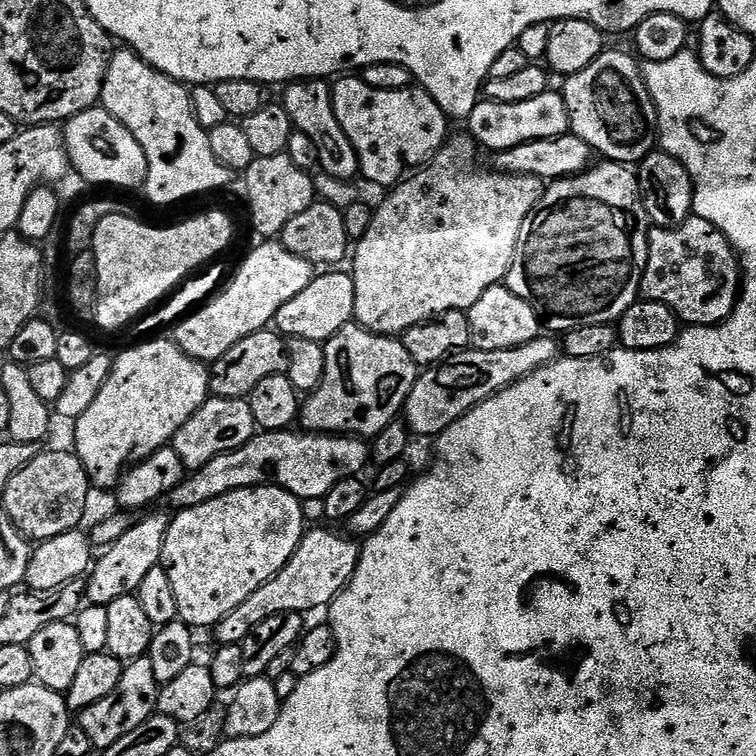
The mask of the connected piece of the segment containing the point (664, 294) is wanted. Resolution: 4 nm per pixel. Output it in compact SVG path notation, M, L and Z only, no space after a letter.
M695 214L676 228L648 229L648 257L640 279L640 296L670 306L676 319L688 326L708 328L732 313L742 287L740 258L728 239L706 218Z

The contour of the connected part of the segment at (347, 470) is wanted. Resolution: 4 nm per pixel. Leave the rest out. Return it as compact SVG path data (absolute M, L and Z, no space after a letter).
M303 430L260 432L242 446L226 454L218 454L218 458L210 458L206 466L189 471L184 481L174 486L170 503L173 509L190 510L190 506L202 506L202 502L222 498L222 494L230 494L234 490L265 486L286 490L301 502L320 502L337 482L342 482L342 478L360 476L369 464L369 445L358 436Z

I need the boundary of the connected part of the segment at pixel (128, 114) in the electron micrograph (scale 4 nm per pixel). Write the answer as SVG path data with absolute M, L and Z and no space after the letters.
M124 46L113 51L106 70L100 104L110 115L118 118L118 122L122 122L122 126L126 126L134 138L138 138L138 146L142 146L142 154L146 154L148 167L142 192L143 195L148 195L152 204L176 204L179 200L188 200L203 192L216 192L234 180L230 169L222 166L218 158L214 158L214 150L210 150L208 130L199 125L189 93L189 89L179 80L172 80L166 74L154 70L131 48Z

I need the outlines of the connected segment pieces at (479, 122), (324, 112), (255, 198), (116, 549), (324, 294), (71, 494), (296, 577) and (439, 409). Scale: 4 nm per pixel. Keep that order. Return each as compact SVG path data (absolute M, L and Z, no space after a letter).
M549 90L538 94L538 98L526 98L526 102L494 102L493 100L481 99L474 106L474 110L466 121L467 131L481 149L488 148L489 153L510 150L519 144L534 142L542 138L554 138L555 136L567 136L570 132L568 123L568 111L563 95L559 91Z
M294 80L283 92L282 103L286 114L290 114L293 129L310 137L318 150L319 171L330 174L330 178L355 181L360 176L358 154L354 146L350 146L346 130L342 130L342 126L338 126L338 118L334 118L334 102L329 81Z
M287 154L282 156L257 156L255 162L242 173L244 192L248 195L248 216L252 219L252 228L260 238L279 237L280 231L291 222L302 210L310 210L310 206L317 203L316 181L306 170L298 170L294 162L290 162Z
M156 512L145 520L137 519L118 542L107 545L104 552L95 557L94 563L86 576L86 600L90 604L107 606L114 598L133 595L142 586L142 578L150 574L160 564L162 546L168 529L169 513Z
M348 270L321 271L295 298L290 298L274 321L275 331L285 338L318 340L326 342L354 320L354 278Z
M41 450L33 460L26 462L26 466L22 466L22 470L18 470L18 474L14 474L14 478L10 478L10 482L6 482L2 510L29 541L49 540L81 527L84 511L88 508L88 492L90 481L75 451Z
M316 528L313 532L312 529L305 531L286 566L282 566L282 570L278 570L278 574L274 574L266 583L258 586L258 590L254 590L254 594L250 594L246 602L234 606L230 614L223 616L214 625L215 643L241 645L246 634L250 634L250 630L254 630L258 622L266 622L266 618L274 614L283 612L309 614L308 612L314 611L315 608L327 609L336 599L336 595L350 582L360 561L361 545L351 535L343 535L339 536L328 528Z
M541 334L522 346L489 352L469 347L463 352L455 352L445 363L423 369L417 375L402 409L402 420L409 433L413 437L441 436L451 424L458 422L458 418L483 400L489 400L495 392L501 392L534 370L552 363L558 356L558 344L551 339L555 340L551 335Z

